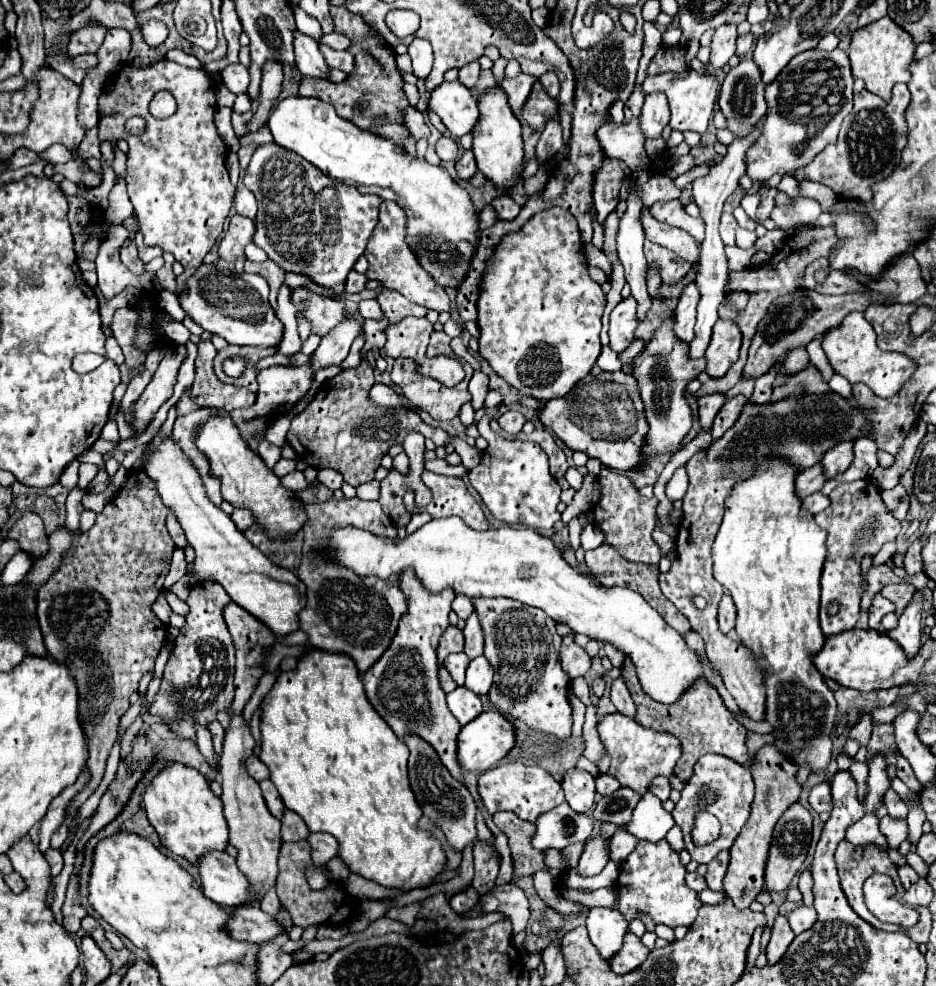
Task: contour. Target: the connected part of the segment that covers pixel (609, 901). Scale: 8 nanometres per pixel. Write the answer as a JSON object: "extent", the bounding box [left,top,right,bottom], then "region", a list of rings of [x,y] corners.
{"extent":[566,886,616,908],"region":[[[608,886],[608,888],[600,888],[600,890],[594,890],[590,894],[580,894],[580,892],[574,892],[574,890],[568,890],[566,892],[568,898],[576,900],[576,902],[582,902],[586,906],[608,906],[612,908],[616,902],[616,888],[614,886]]]}

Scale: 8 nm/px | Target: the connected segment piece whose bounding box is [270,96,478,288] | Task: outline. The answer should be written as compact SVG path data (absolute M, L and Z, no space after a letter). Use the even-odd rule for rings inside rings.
M288 96L280 100L270 112L270 132L278 146L306 158L330 178L336 178L346 184L356 182L350 186L358 186L362 194L378 194L384 200L398 202L398 206L402 206L408 216L408 244L416 248L416 256L420 258L420 264L424 266L424 270L428 270L428 274L432 274L436 282L440 282L440 286L456 288L464 280L470 258L476 252L478 216L474 212L468 192L462 186L458 186L444 168L432 166L426 160L414 158L410 154L398 154L390 140L358 130L358 126L340 118L328 102L322 102L318 98Z

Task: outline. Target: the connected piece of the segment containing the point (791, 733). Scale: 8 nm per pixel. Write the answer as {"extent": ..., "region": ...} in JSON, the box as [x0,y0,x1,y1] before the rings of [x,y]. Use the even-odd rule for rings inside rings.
{"extent":[712,460,836,772],"region":[[[770,460],[768,464],[760,466],[758,472],[750,478],[750,480],[744,480],[740,482],[732,496],[728,498],[726,502],[726,514],[724,514],[724,520],[722,520],[722,526],[716,534],[716,540],[714,540],[714,546],[712,546],[712,560],[714,560],[714,566],[712,566],[712,574],[714,578],[726,586],[726,590],[730,592],[730,596],[734,598],[734,604],[736,604],[736,634],[740,638],[740,642],[754,654],[754,660],[760,664],[760,666],[770,666],[770,672],[766,674],[764,678],[764,688],[766,688],[766,714],[764,714],[764,720],[768,724],[774,726],[772,730],[772,736],[774,736],[774,746],[786,756],[790,758],[798,768],[802,766],[808,766],[812,772],[818,772],[818,770],[826,770],[828,764],[832,762],[832,736],[836,734],[836,700],[834,700],[834,694],[832,690],[826,686],[826,680],[824,676],[816,670],[814,666],[814,654],[818,654],[826,642],[826,636],[822,634],[820,630],[820,618],[818,618],[818,604],[820,604],[820,570],[824,566],[824,558],[826,558],[826,534],[822,528],[816,526],[814,522],[814,516],[802,516],[800,512],[800,498],[796,496],[796,490],[794,490],[794,476],[796,476],[796,468],[790,466],[788,462],[784,460]]]}

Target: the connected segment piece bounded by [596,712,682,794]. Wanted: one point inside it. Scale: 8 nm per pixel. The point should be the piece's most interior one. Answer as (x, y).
(638, 754)

